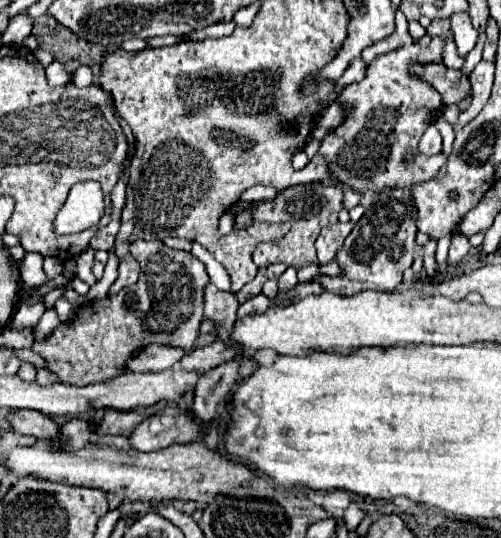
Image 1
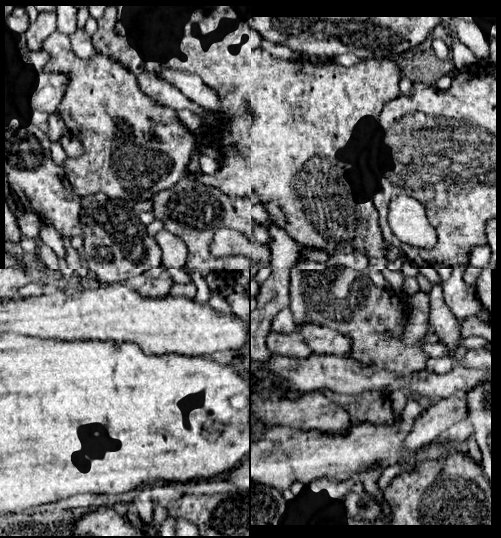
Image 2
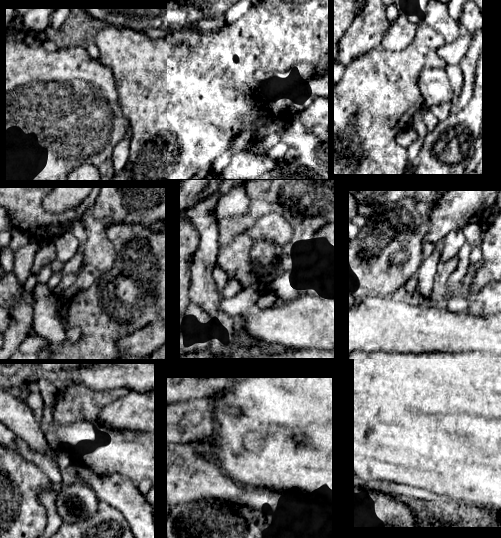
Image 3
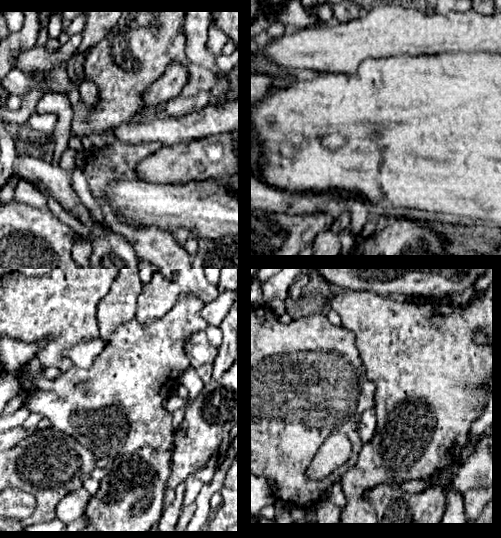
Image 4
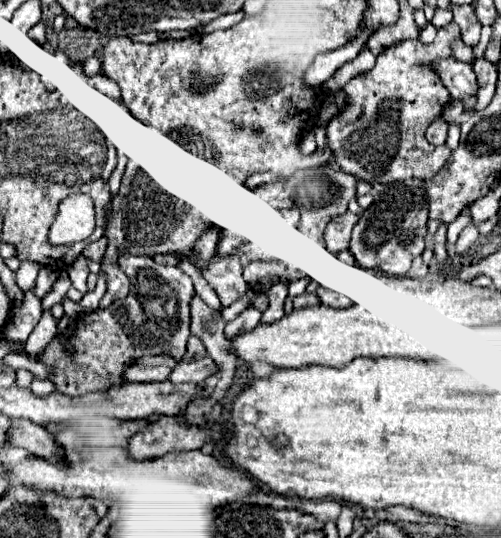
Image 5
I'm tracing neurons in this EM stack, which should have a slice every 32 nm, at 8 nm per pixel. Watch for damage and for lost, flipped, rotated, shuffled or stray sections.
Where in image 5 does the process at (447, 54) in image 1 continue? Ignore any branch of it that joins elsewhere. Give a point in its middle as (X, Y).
(463, 53)

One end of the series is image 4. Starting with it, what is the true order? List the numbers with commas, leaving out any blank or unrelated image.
4, 3, 2, 5, 1

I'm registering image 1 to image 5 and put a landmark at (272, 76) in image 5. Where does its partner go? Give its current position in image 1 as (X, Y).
(261, 91)

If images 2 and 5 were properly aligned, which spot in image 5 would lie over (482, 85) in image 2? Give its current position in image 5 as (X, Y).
(7, 77)

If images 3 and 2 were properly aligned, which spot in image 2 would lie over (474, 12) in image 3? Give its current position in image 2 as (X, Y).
(10, 15)

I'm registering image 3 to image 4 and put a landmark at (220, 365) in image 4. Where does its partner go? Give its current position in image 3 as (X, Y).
(458, 104)

